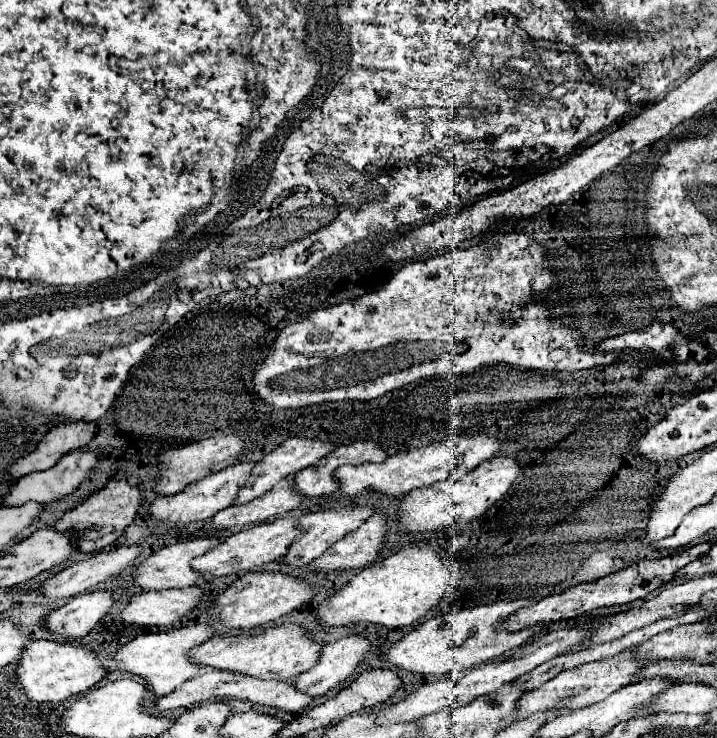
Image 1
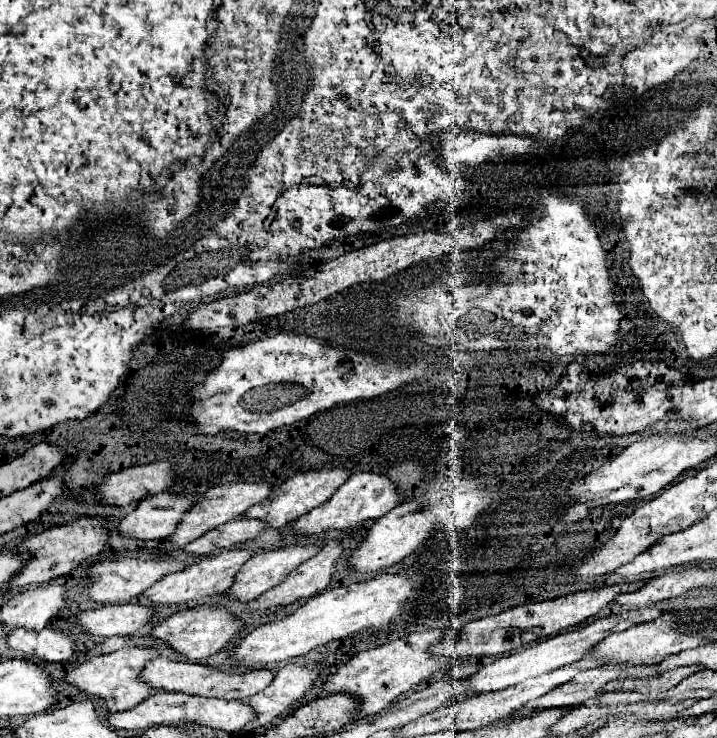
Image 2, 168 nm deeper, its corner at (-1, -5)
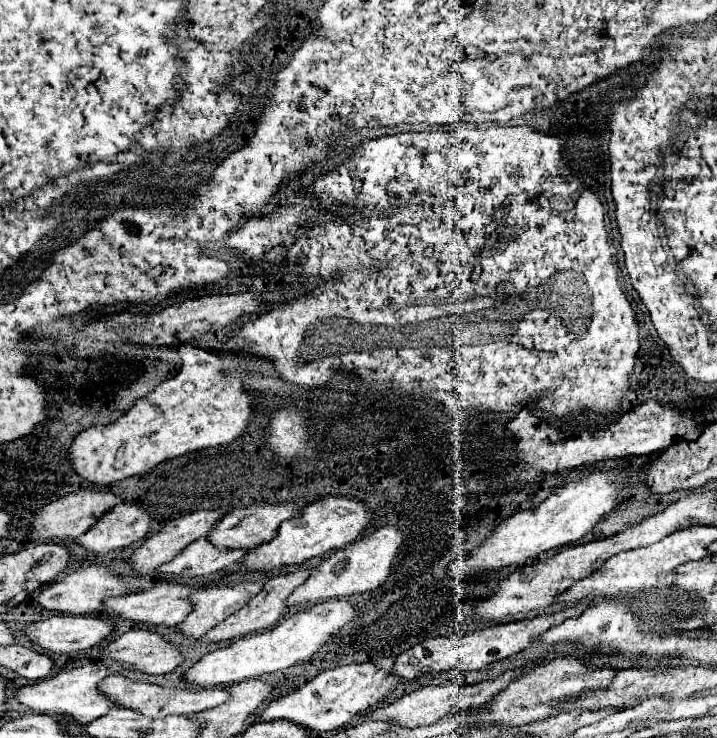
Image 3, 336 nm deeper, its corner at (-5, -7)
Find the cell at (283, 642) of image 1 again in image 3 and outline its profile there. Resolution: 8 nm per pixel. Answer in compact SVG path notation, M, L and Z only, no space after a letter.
M115 674L105 676L97 684L97 690L105 692L105 696L113 700L113 704L135 710L135 712L139 712L143 716L149 716L149 718L165 718L165 716L171 716L171 714L197 714L197 712L203 712L207 708L213 708L221 702L225 702L225 696L229 696L225 688L195 688L195 690L163 688L163 686L157 686L157 684L135 682L135 680L123 678L123 676L115 676Z

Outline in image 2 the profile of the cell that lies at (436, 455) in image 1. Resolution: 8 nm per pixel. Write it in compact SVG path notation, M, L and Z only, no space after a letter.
M355 472L327 502L319 504L293 524L295 534L321 534L327 530L349 530L365 520L381 518L397 504L405 502L405 494L385 476L375 472Z

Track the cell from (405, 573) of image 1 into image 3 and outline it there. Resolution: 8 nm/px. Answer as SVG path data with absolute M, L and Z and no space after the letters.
M327 600L319 602L311 608L299 610L291 614L289 618L281 620L279 626L275 626L269 632L253 634L239 638L231 642L225 648L219 648L215 652L205 654L197 664L193 664L181 680L195 686L231 686L243 680L253 680L263 674L271 674L277 670L285 670L297 662L309 660L311 654L319 650L321 644L325 644L335 632L339 632L351 618L355 616L355 608L347 600Z

